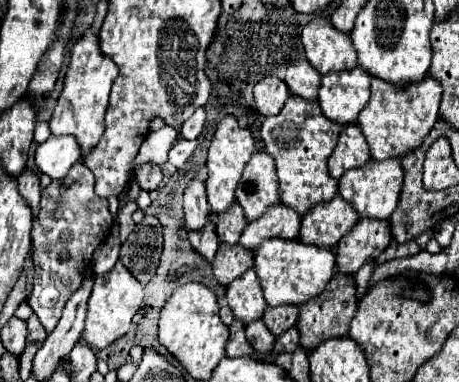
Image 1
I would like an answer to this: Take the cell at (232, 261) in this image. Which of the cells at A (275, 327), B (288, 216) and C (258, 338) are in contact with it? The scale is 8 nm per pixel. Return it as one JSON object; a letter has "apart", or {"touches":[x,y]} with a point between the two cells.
{"A":"apart","B":{"touches":[245,247]},"C":"apart"}

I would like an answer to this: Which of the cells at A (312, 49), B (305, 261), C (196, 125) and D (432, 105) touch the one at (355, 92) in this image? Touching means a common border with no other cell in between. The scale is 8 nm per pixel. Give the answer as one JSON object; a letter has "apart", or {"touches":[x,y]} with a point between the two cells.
{"A":{"touches":[339,71]},"B":"apart","C":"apart","D":{"touches":[367,102]}}

